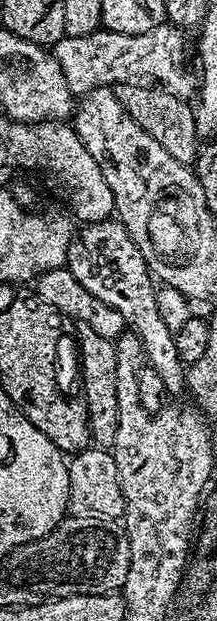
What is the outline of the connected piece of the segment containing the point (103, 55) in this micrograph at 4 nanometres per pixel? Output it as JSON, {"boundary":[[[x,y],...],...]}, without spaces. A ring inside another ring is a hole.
{"boundary":[[[172,24],[140,34],[122,34],[100,28],[85,36],[63,37],[53,47],[53,53],[75,96],[84,96],[99,87],[114,88],[132,80],[146,80],[183,92],[187,86],[187,54],[183,51],[183,36],[184,31]]]}

